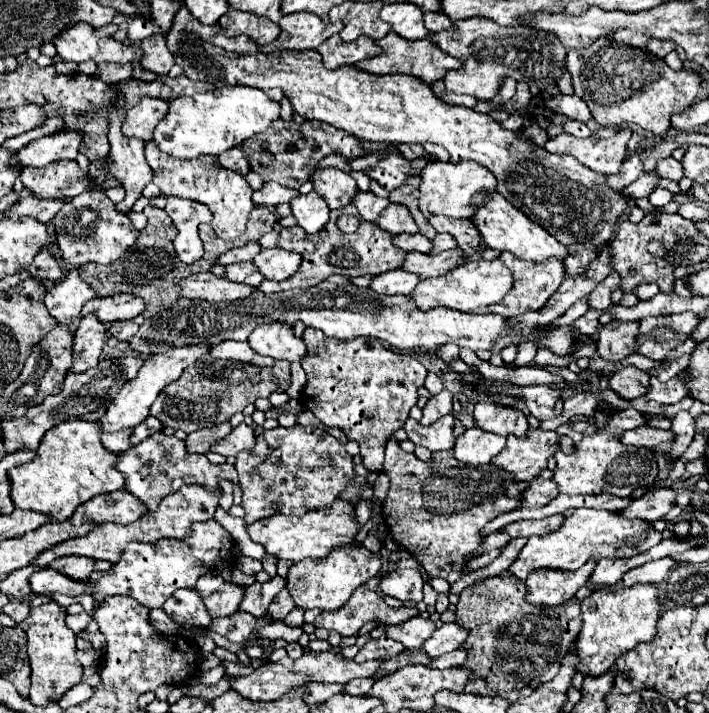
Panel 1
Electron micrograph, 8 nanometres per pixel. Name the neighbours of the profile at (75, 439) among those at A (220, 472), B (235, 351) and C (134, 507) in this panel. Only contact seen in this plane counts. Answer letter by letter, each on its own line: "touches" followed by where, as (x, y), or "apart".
A: touches (118, 471)
B: apart
C: touches (92, 498)

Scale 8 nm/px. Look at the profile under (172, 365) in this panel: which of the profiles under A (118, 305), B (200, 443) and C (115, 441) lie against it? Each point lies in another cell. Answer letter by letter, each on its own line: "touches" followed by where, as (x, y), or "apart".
A: apart
B: apart
C: touches (117, 430)

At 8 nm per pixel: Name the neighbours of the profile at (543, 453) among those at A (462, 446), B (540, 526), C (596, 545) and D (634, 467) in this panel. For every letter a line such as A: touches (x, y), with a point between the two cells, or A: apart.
A: touches (499, 451)
B: apart
C: apart
D: touches (565, 452)

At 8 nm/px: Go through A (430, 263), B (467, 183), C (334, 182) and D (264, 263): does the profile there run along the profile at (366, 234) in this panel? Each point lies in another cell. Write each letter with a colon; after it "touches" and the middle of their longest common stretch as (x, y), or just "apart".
A: touches (402, 260)
B: apart
C: touches (339, 207)
D: touches (294, 272)

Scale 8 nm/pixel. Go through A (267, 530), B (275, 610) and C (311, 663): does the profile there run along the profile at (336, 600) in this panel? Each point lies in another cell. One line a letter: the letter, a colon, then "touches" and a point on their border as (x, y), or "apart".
A: touches (327, 553)
B: touches (291, 596)
C: apart

